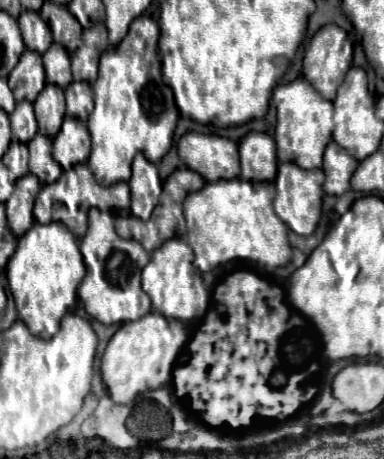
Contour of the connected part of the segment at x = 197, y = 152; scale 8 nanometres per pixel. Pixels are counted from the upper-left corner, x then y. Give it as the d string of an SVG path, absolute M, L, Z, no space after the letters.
M186 133L178 141L178 155L206 181L240 177L238 145L226 137Z

